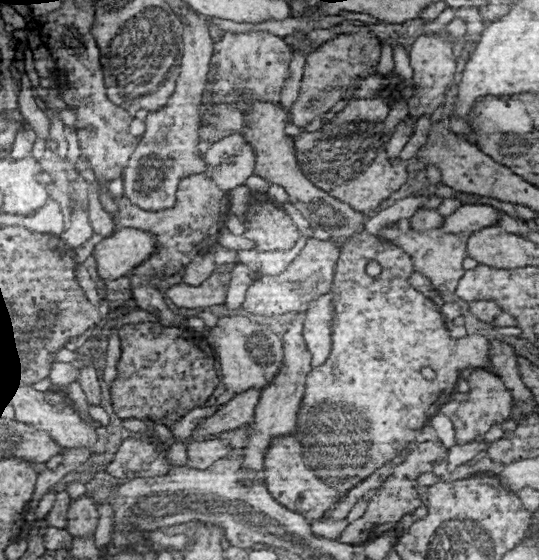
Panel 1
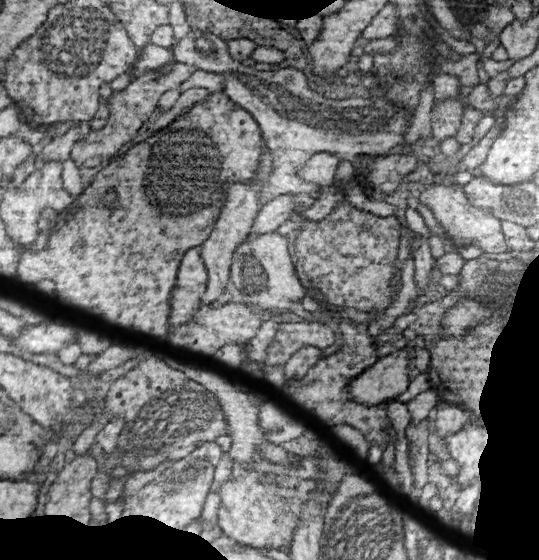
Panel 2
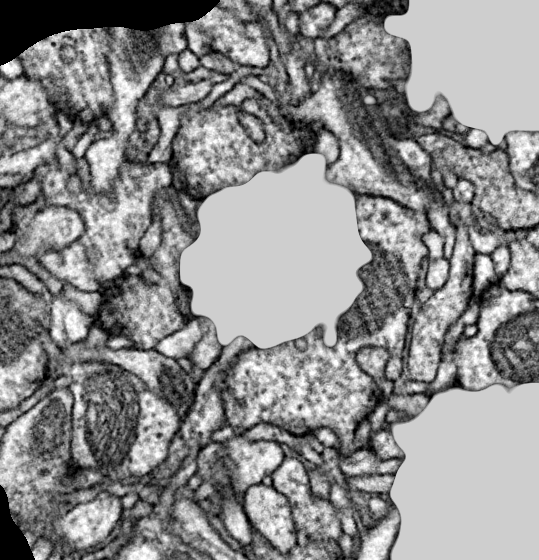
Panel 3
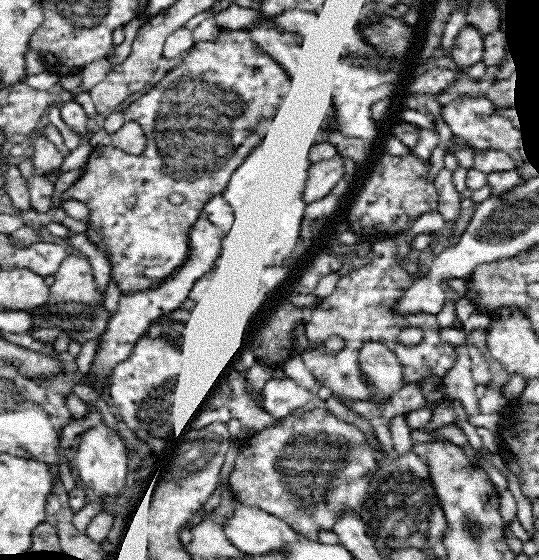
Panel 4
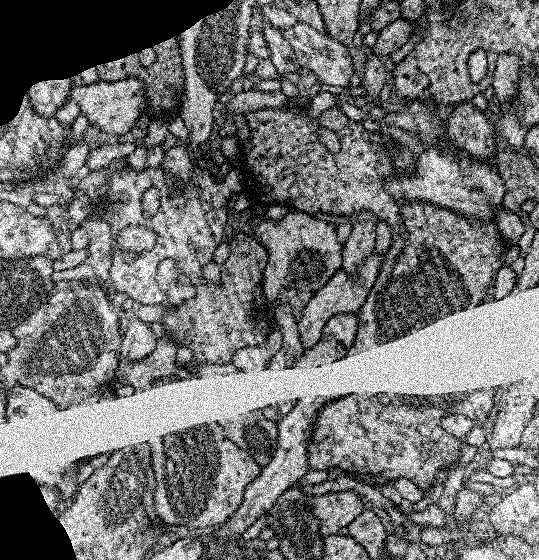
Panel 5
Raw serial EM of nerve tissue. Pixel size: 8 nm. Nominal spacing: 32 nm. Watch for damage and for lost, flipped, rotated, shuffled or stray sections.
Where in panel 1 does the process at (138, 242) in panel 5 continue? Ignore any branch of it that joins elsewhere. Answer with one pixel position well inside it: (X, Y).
(167, 152)

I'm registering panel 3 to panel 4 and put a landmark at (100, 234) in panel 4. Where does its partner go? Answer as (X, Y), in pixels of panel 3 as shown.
(295, 424)

